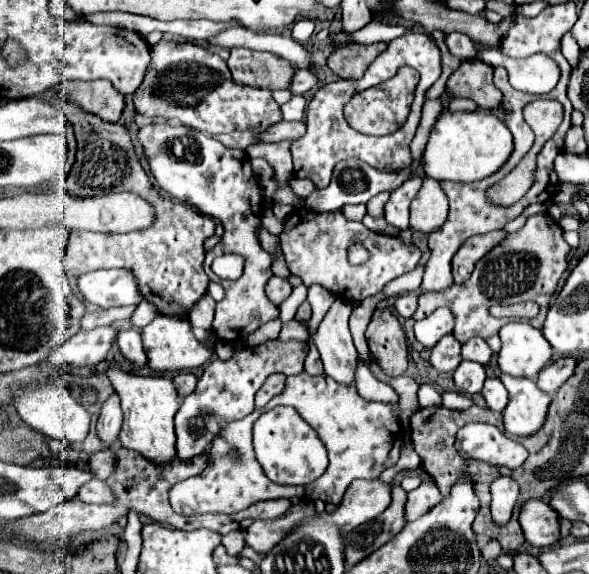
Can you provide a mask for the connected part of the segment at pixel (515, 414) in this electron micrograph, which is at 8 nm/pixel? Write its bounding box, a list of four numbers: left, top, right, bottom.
[501,374,551,436]

